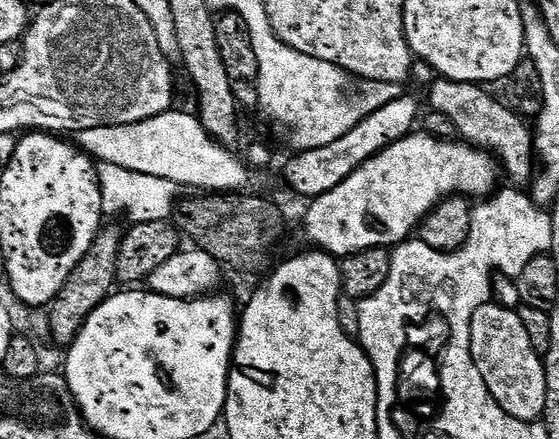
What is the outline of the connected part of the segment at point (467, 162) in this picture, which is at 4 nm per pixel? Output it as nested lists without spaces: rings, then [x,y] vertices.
[[[416,130],[362,162],[340,185],[313,199],[304,216],[304,232],[312,243],[309,245],[337,258],[371,248],[391,250],[409,239],[440,201],[457,194],[465,198],[491,197],[498,188],[496,172],[498,176],[497,161],[489,153],[467,142],[439,140],[427,131]]]

